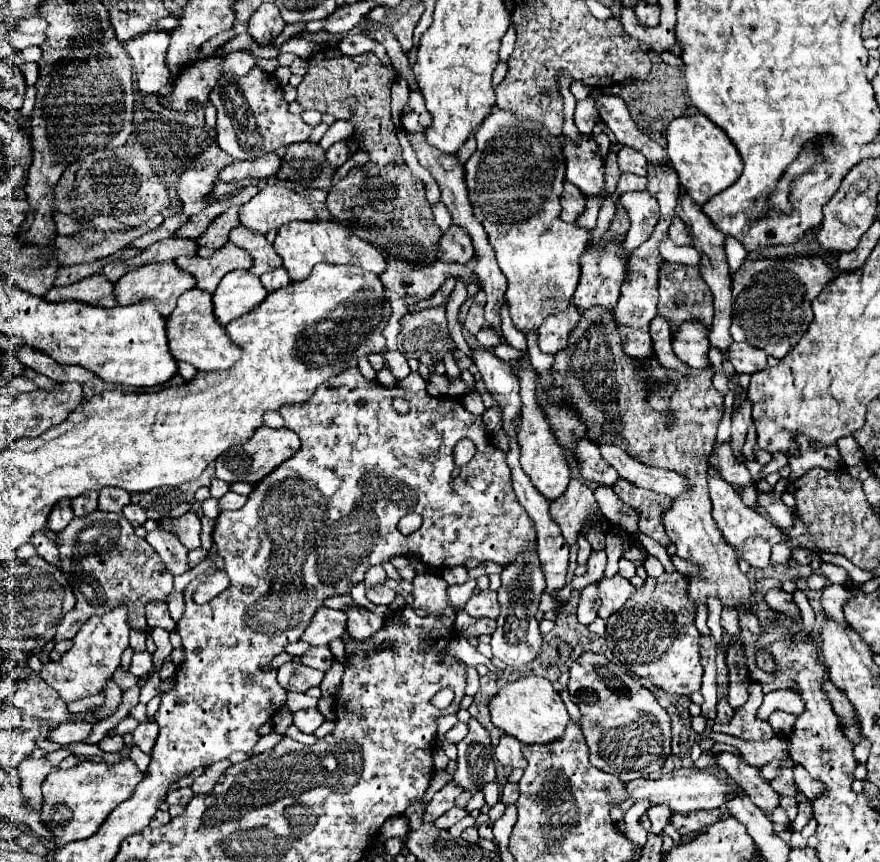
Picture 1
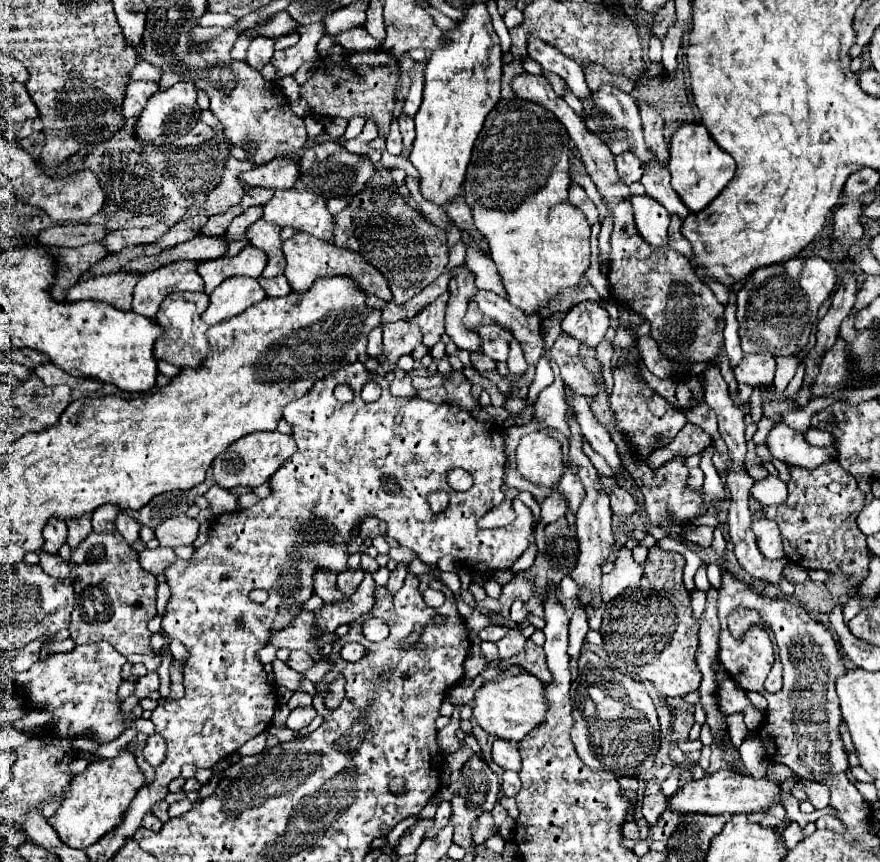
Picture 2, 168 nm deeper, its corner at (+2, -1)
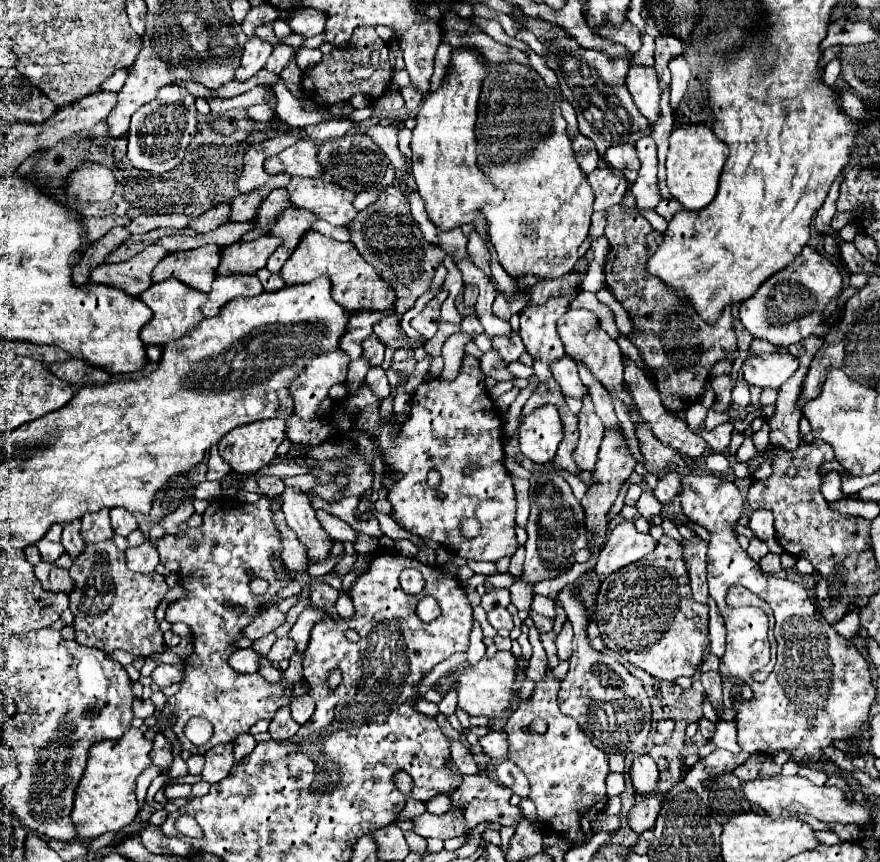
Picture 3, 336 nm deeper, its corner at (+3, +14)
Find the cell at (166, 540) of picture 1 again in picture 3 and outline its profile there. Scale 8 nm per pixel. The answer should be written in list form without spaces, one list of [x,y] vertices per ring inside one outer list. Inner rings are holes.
[[[145,542],[135,548],[127,548],[125,554],[127,554],[127,566],[133,572],[153,572],[155,566],[159,564],[157,548],[151,542]]]

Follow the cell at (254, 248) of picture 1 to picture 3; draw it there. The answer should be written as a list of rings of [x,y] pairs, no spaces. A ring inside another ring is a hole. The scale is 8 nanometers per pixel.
[[[285,208],[283,212],[277,214],[277,218],[271,224],[269,234],[281,238],[283,244],[271,254],[271,258],[267,262],[267,268],[271,272],[279,272],[283,268],[285,260],[291,256],[291,252],[299,244],[303,232],[307,232],[311,228],[313,220],[317,220],[315,214],[301,210],[301,208]]]

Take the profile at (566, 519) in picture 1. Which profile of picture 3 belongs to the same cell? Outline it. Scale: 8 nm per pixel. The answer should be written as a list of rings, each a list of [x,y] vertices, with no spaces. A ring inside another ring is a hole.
[[[587,398],[587,404],[583,404],[579,412],[579,444],[573,450],[573,460],[579,470],[595,470],[597,464],[597,452],[599,444],[603,440],[603,422],[593,410],[591,400]]]

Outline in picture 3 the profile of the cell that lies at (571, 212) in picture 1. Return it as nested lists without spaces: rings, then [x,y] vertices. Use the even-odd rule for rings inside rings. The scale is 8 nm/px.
[[[597,168],[587,176],[587,180],[595,192],[593,210],[597,212],[621,202],[623,194],[629,190],[629,182],[623,178],[615,178],[607,168]]]

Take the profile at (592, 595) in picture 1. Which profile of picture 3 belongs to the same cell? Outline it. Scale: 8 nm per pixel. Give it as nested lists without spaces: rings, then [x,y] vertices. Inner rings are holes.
[[[565,620],[563,630],[557,636],[557,654],[559,654],[559,660],[571,658],[571,652],[573,652],[571,642],[573,642],[573,626],[571,626],[571,620]]]

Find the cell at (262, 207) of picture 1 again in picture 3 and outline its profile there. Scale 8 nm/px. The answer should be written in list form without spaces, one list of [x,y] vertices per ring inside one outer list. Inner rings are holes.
[[[291,178],[287,192],[293,206],[305,208],[333,226],[347,226],[357,214],[351,204],[353,192],[335,182],[323,182],[319,178]]]

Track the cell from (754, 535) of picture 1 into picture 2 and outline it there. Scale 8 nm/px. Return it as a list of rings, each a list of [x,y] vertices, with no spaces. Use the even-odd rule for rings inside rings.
[[[758,519],[752,523],[752,531],[756,535],[760,553],[768,559],[782,559],[782,539],[780,539],[780,529],[776,527],[774,521],[768,519]]]

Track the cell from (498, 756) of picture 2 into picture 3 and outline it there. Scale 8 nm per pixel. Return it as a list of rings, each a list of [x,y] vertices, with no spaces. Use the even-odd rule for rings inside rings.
[[[491,730],[487,736],[479,738],[479,744],[483,746],[483,752],[485,752],[493,762],[503,762],[503,760],[509,758],[507,732],[503,732],[503,730]]]

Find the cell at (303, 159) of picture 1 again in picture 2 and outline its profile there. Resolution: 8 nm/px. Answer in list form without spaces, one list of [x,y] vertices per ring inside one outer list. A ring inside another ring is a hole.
[[[324,141],[308,147],[300,159],[300,179],[296,183],[296,189],[312,191],[316,195],[324,195],[328,199],[332,197],[342,197],[342,199],[352,199],[352,195],[358,195],[368,187],[370,179],[376,175],[376,167],[370,161],[368,155],[358,155],[358,153],[348,153],[344,145],[336,141]]]

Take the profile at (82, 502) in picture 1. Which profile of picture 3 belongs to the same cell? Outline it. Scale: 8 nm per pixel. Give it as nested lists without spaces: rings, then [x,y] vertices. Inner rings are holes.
[[[81,518],[63,526],[63,538],[61,538],[61,542],[63,542],[65,550],[71,554],[71,558],[75,558],[83,550],[85,542],[81,538]]]

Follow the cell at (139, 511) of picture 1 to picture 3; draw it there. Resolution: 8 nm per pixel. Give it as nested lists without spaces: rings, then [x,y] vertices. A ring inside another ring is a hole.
[[[111,508],[111,526],[115,534],[129,536],[133,530],[137,530],[137,520],[125,508]]]

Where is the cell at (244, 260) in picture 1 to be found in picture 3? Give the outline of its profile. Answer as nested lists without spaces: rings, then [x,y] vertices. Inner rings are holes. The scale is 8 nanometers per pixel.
[[[261,236],[253,242],[237,242],[227,248],[221,248],[221,262],[217,274],[255,274],[259,268],[265,268],[267,258],[281,244],[277,236]]]

